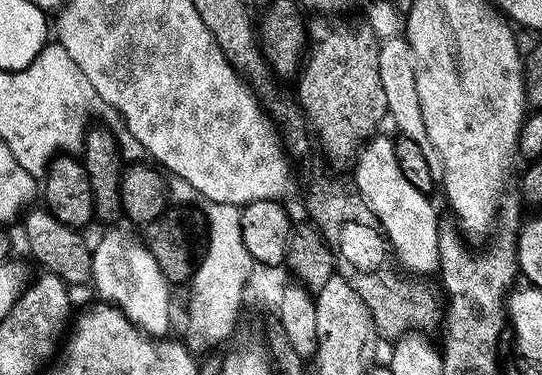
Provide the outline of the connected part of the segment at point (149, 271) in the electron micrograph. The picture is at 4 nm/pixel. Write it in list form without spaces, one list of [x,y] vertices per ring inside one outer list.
[[[122,226],[111,227],[92,248],[91,274],[101,301],[119,309],[132,325],[147,336],[165,337],[169,332],[171,285],[154,261],[147,245]]]

